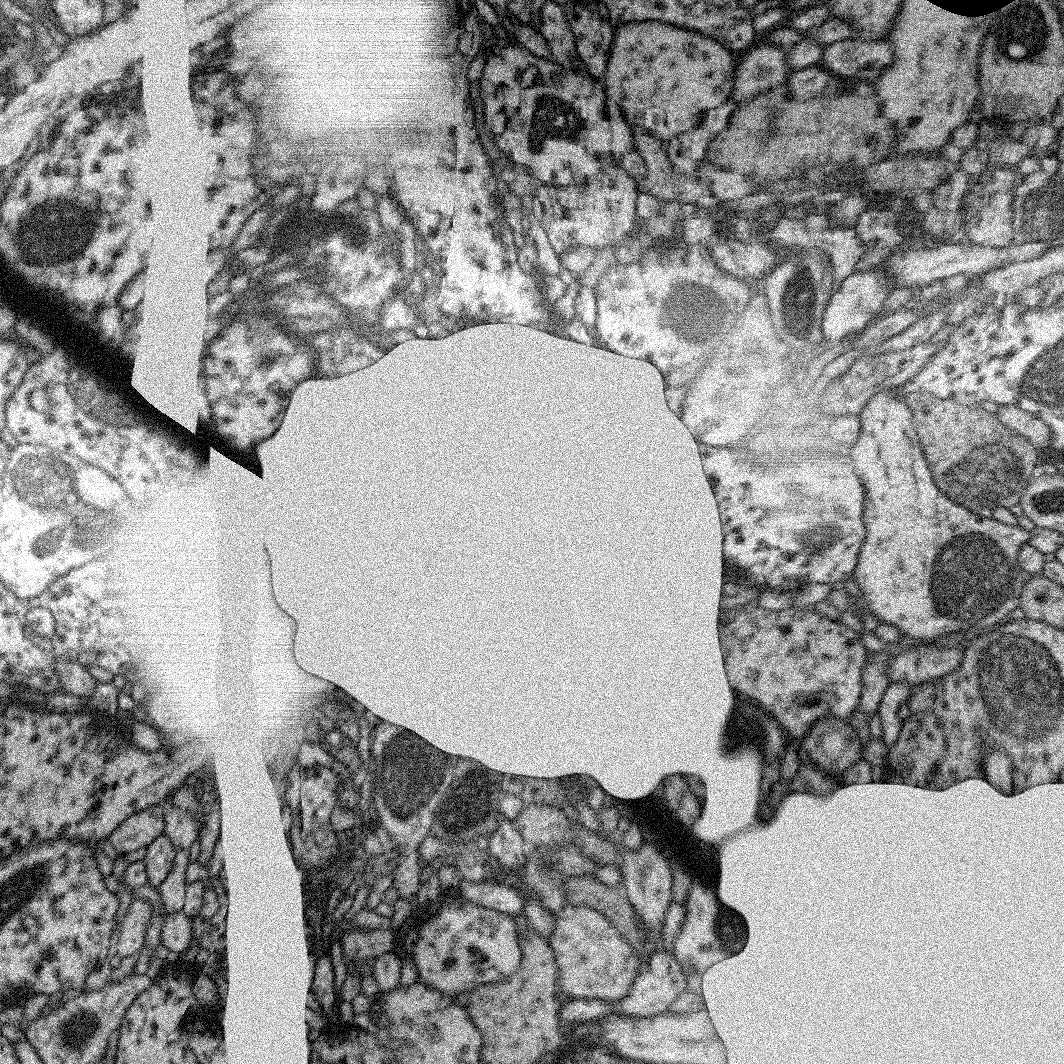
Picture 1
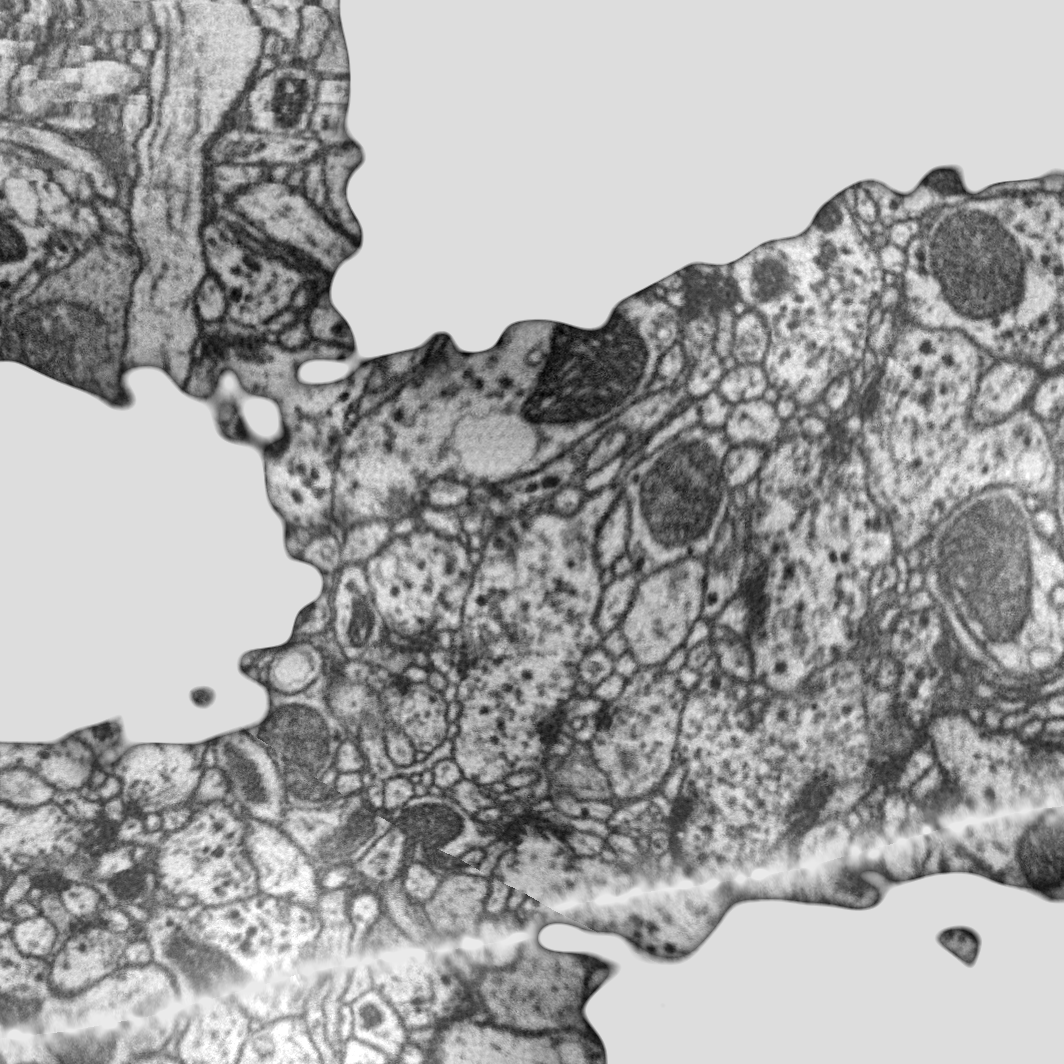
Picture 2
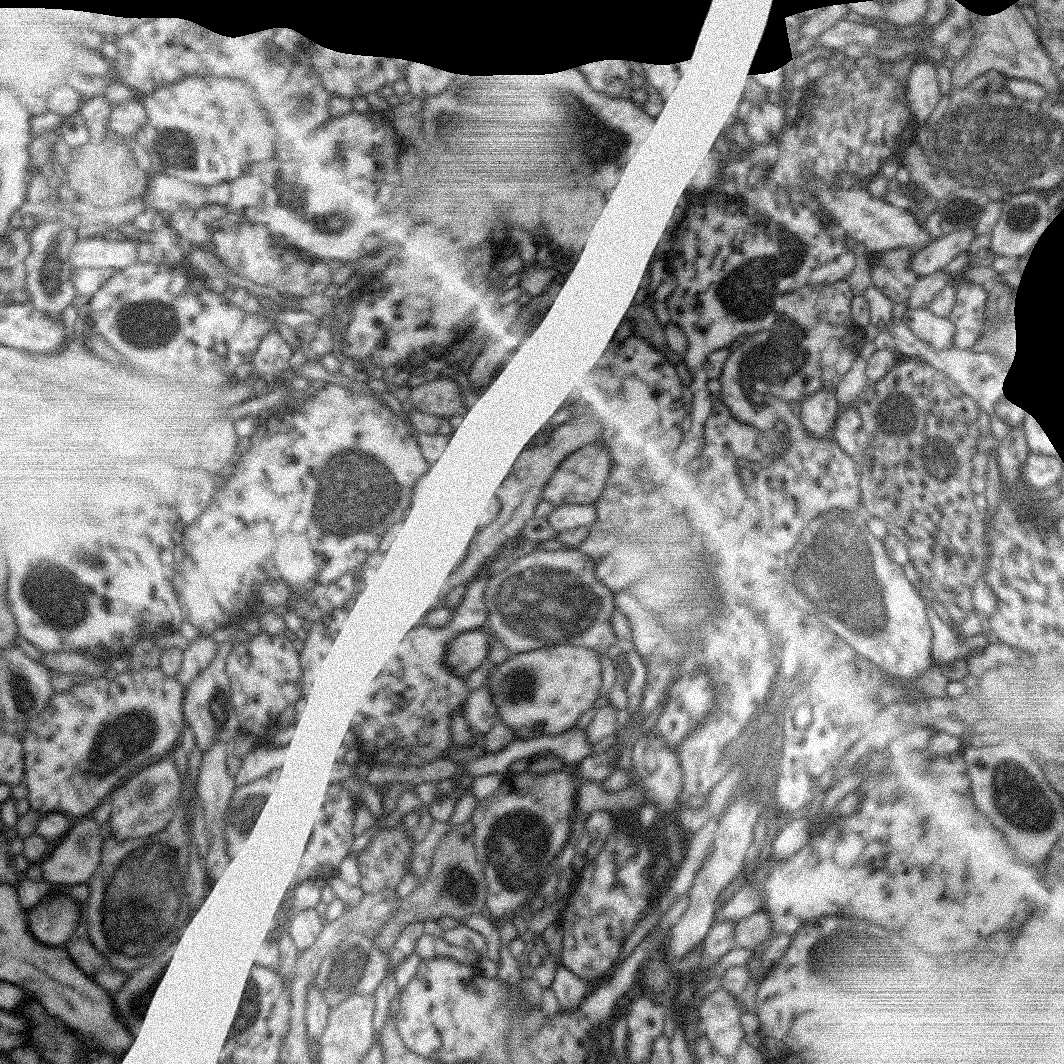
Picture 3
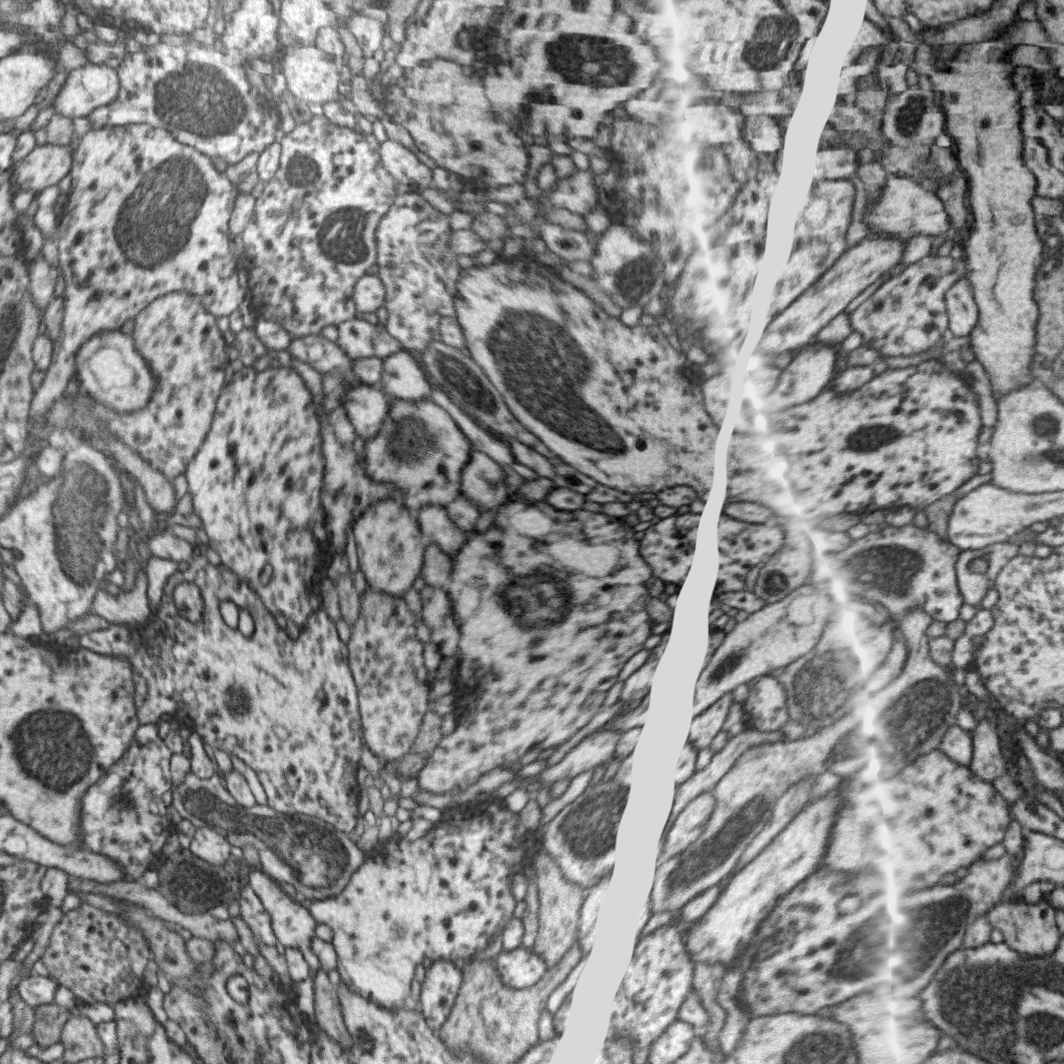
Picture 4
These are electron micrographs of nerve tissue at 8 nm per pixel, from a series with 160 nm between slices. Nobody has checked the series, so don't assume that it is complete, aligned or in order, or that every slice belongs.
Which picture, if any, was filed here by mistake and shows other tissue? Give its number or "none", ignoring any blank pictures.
none

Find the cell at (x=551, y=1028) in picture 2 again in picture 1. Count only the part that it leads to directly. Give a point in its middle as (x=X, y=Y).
(x=515, y=1015)

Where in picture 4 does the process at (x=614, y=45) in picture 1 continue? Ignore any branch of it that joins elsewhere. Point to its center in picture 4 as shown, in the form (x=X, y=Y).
(x=736, y=36)

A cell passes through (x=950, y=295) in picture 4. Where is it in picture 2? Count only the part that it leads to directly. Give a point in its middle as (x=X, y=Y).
(x=212, y=301)

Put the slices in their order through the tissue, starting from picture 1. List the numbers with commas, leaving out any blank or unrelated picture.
1, 3, 2, 4

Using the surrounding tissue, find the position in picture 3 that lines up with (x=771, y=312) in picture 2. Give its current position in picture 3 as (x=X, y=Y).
(x=602, y=455)

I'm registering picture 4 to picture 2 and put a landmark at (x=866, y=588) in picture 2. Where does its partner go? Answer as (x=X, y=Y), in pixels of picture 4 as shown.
(x=206, y=528)

